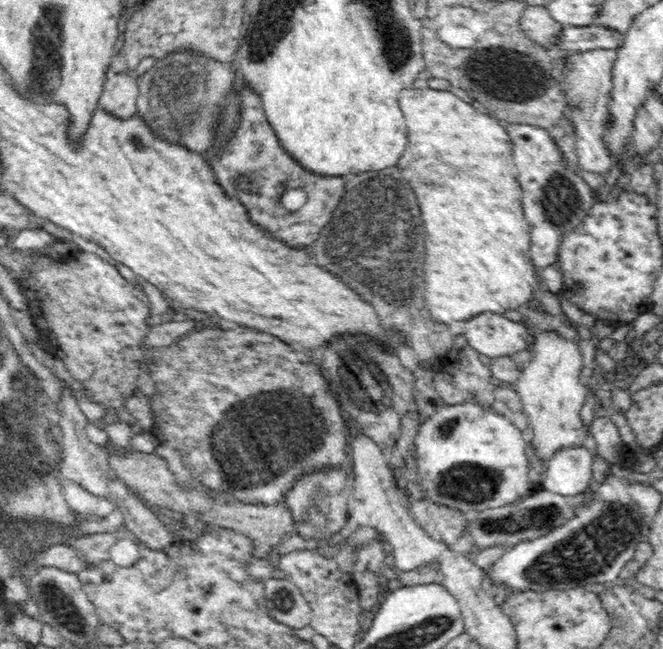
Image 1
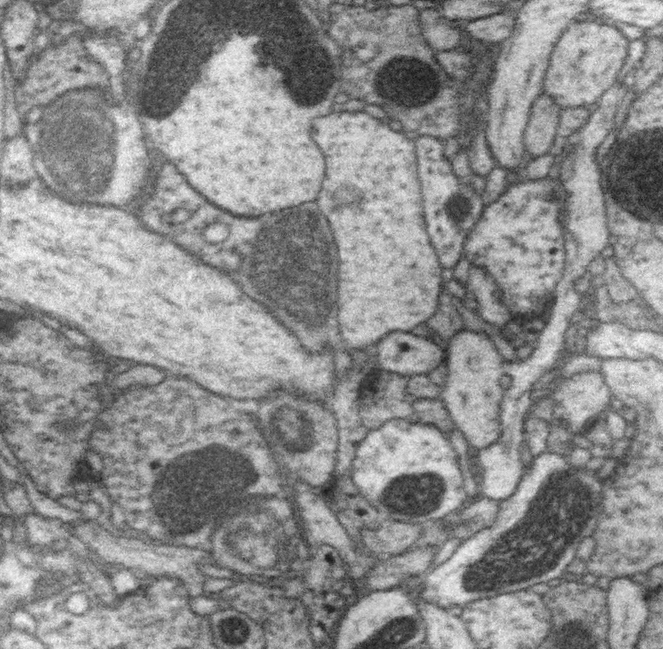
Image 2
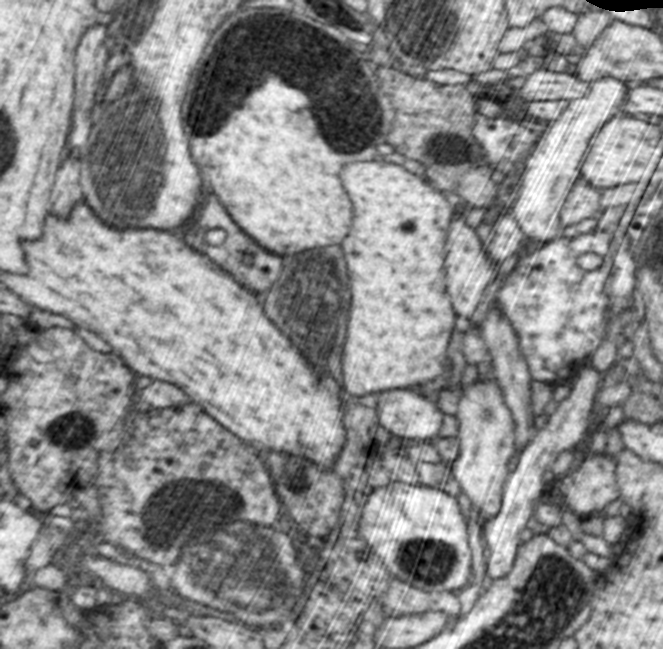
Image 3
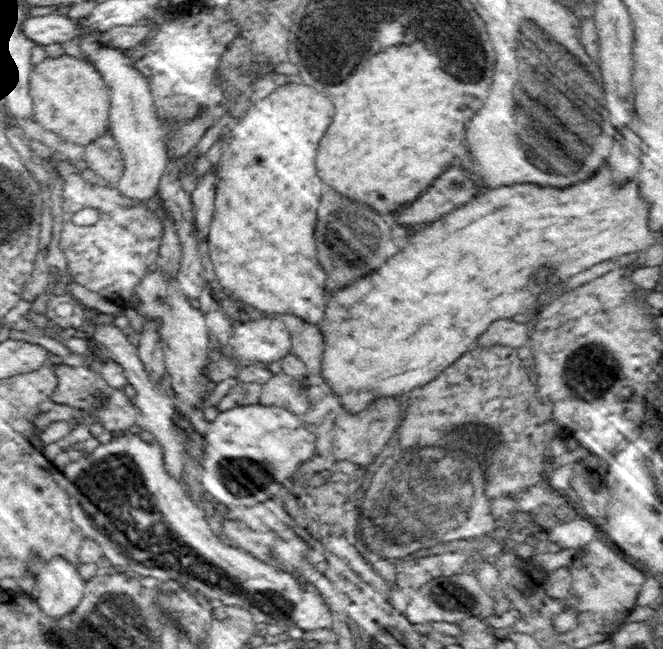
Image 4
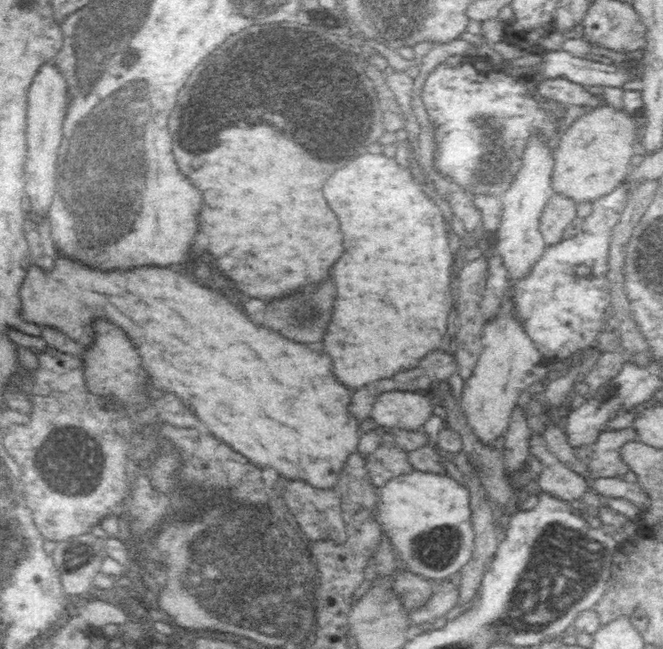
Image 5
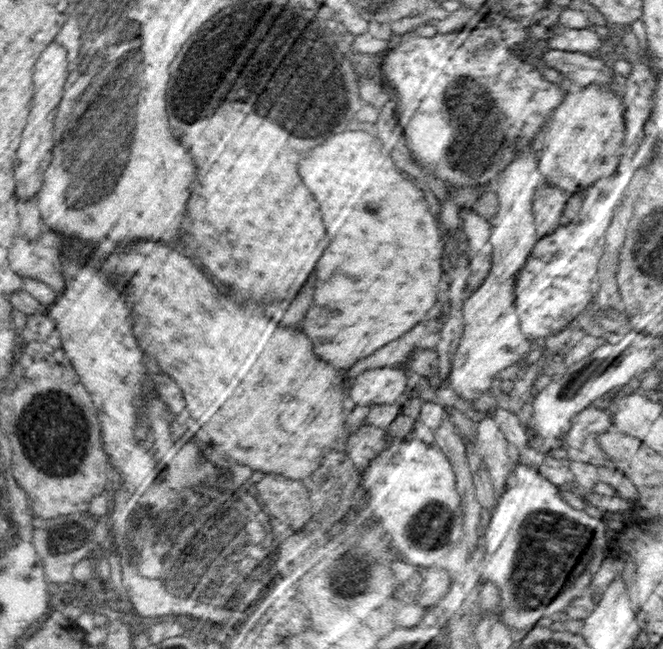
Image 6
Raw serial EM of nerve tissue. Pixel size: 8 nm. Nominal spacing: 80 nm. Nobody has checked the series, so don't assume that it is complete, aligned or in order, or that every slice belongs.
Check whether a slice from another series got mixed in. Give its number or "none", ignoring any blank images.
none

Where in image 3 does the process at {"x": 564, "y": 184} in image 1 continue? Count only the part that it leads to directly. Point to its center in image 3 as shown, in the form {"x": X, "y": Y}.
{"x": 470, "y": 272}

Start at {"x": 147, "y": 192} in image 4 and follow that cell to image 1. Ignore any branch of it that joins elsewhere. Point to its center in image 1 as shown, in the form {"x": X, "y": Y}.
{"x": 656, "y": 37}

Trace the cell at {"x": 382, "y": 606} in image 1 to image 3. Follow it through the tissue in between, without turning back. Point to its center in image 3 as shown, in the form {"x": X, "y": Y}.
{"x": 522, "y": 623}

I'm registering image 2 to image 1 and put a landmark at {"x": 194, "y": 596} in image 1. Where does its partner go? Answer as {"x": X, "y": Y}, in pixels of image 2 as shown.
{"x": 148, "y": 635}

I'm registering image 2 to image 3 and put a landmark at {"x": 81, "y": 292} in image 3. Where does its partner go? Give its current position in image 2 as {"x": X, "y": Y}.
{"x": 50, "y": 281}

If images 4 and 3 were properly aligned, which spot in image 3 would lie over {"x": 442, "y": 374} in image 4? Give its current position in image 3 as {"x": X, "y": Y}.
{"x": 231, "y": 436}

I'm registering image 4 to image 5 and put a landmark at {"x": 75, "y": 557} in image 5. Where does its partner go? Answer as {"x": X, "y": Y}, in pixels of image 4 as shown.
{"x": 589, "y": 472}

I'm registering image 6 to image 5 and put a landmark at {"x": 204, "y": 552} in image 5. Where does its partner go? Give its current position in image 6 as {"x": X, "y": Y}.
{"x": 171, "y": 532}

